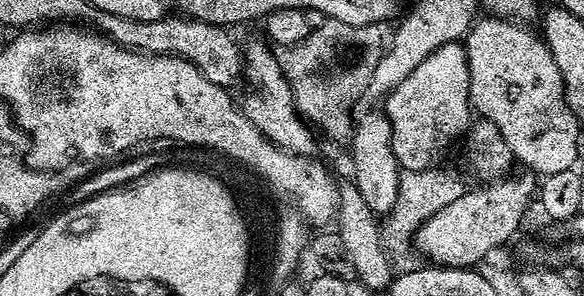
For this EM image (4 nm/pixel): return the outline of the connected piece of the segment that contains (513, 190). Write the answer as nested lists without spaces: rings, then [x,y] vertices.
[[[522,173],[526,175],[511,174],[509,177],[495,179],[487,185],[478,185],[475,189],[467,190],[466,195],[457,198],[450,205],[445,205],[439,209],[434,216],[428,217],[414,234],[413,246],[416,251],[423,255],[423,260],[429,261],[434,265],[443,267],[464,267],[467,269],[473,268],[475,265],[481,264],[483,261],[491,258],[497,247],[502,247],[514,234],[518,231],[518,226],[522,223],[522,218],[526,215],[526,210],[529,209],[530,203],[536,199],[536,179],[533,174]]]

